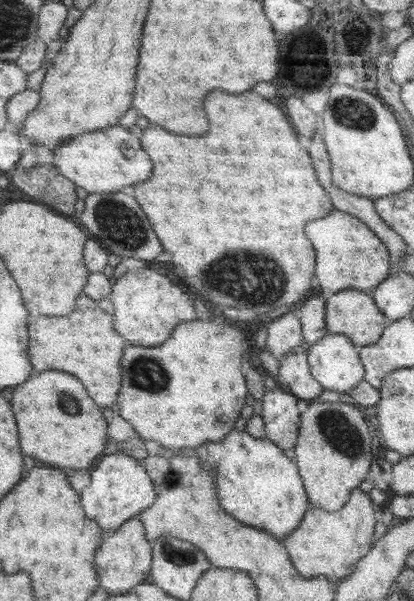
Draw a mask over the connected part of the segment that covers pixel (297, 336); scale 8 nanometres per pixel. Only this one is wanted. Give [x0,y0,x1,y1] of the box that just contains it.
[266,313,304,361]

